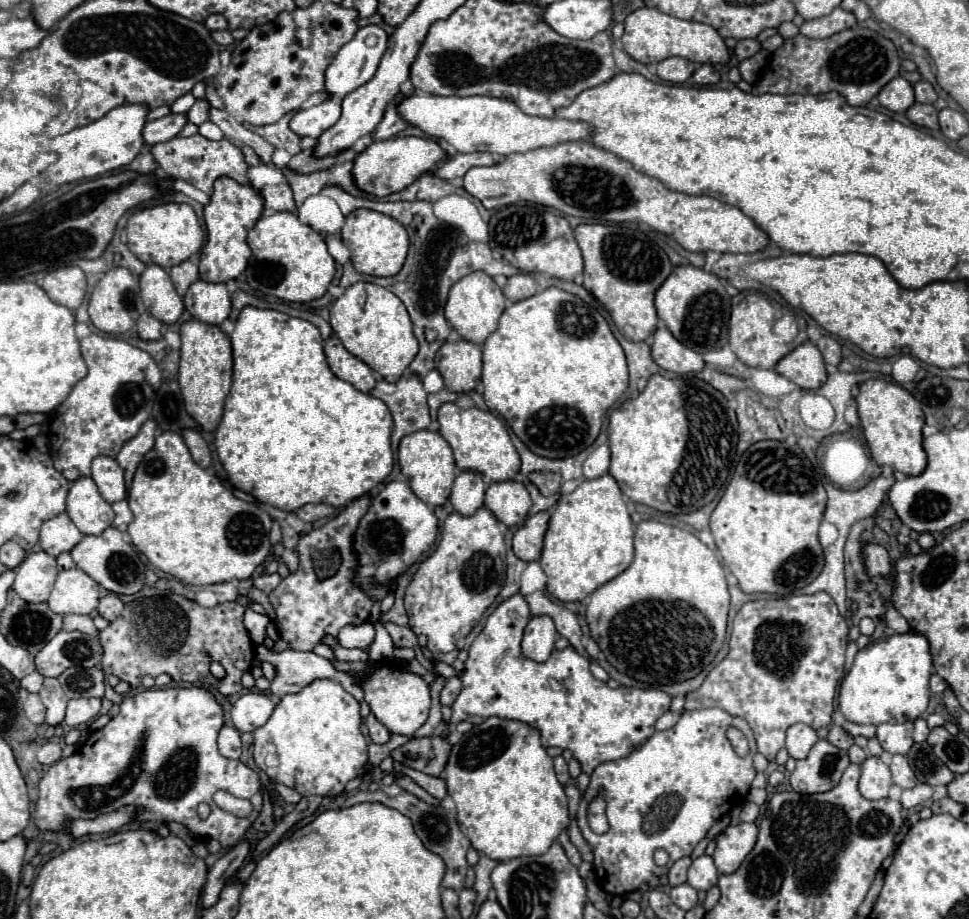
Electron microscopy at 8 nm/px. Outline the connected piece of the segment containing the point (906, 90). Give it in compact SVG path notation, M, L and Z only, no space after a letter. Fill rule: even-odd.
M894 77L880 89L878 101L890 111L906 111L914 103L914 89L904 77Z

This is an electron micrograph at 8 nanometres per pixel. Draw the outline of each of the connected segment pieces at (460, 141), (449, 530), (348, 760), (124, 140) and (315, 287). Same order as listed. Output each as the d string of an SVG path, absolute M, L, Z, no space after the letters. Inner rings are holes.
M400 95L398 115L422 129L426 135L448 141L460 153L486 151L496 155L524 153L538 147L550 147L564 141L590 139L590 125L584 121L568 121L554 117L532 117L522 113L512 101L496 97L438 97L438 95Z
M480 507L474 515L464 517L460 513L448 515L442 527L440 543L436 551L420 565L416 571L412 583L406 589L406 611L410 617L410 629L416 635L426 635L428 637L428 649L432 653L448 653L458 647L458 641L464 639L470 629L480 621L484 611L494 603L496 595L502 589L504 575L506 575L506 545L504 545L504 535L498 527L496 517L486 509Z
M318 679L300 693L284 695L266 725L254 731L254 761L272 781L296 789L302 797L336 797L368 765L368 743L360 731L360 703L330 679Z
M122 105L112 109L108 115L104 115L98 121L92 121L84 127L76 127L66 135L58 135L48 141L46 149L54 151L58 159L48 165L42 175L34 177L30 183L36 185L62 185L62 183L72 183L78 179L90 179L96 175L104 175L106 171L114 171L122 165L128 165L142 149L142 127L146 123L148 115L146 105Z
M272 213L262 217L248 233L248 245L252 249L252 263L246 269L246 281L264 295L306 303L322 297L334 279L334 259L326 249L324 237L300 223L294 213Z

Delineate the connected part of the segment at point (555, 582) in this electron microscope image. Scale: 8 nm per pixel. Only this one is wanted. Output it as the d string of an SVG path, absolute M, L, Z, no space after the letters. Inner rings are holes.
M604 475L600 479L582 481L572 493L560 495L558 509L550 517L550 525L544 537L544 549L540 557L540 565L548 575L546 589L558 601L582 601L586 595L596 591L600 585L608 583L616 575L628 569L634 559L634 523L626 509L626 499L614 481L612 475Z

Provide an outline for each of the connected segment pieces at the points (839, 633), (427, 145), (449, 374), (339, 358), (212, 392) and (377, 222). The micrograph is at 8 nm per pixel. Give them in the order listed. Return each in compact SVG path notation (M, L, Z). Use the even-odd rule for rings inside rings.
M828 593L788 595L780 599L746 603L732 623L728 657L708 673L700 689L686 695L684 711L724 709L730 715L746 719L756 737L758 751L772 761L784 747L784 733L790 725L804 723L812 729L820 729L830 723L836 685L844 677L846 643L848 625Z
M394 137L386 141L374 141L370 143L362 153L356 155L352 177L360 191L386 197L390 193L402 191L410 183L414 183L422 173L432 169L436 163L446 159L448 153L440 149L440 145L432 139L420 139L420 137Z
M470 341L444 343L436 353L436 369L452 393L470 393L480 383L482 347Z
M332 335L330 339L324 341L324 353L326 353L328 367L332 369L332 373L338 379L354 385L362 393L372 391L372 387L376 385L374 371L364 361L360 361L352 353L348 353L336 335Z
M186 321L180 327L182 357L180 357L180 391L184 397L186 411L204 431L214 431L224 411L224 399L232 385L232 345L230 339L220 331L218 325L202 321Z
M358 209L346 217L346 225L342 229L342 241L350 249L350 261L354 269L358 273L374 277L396 275L402 269L408 253L406 229L396 219L370 209Z

